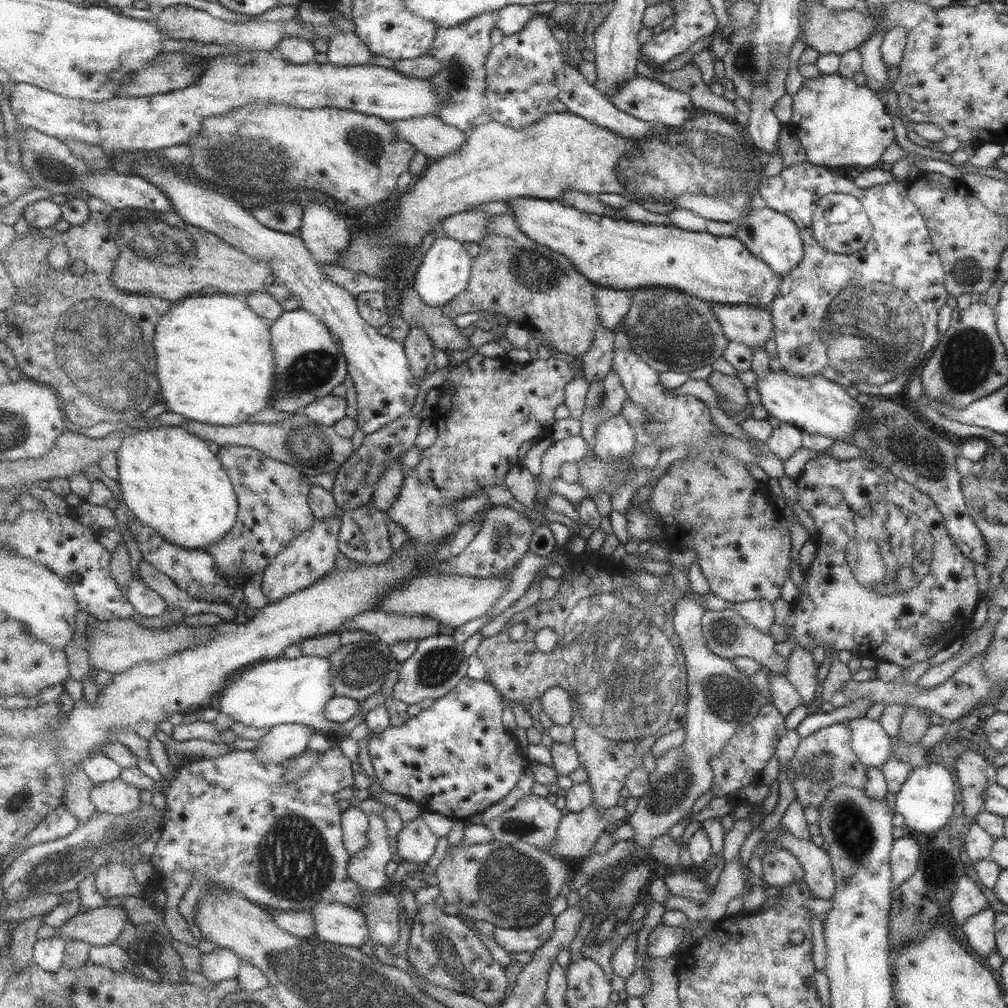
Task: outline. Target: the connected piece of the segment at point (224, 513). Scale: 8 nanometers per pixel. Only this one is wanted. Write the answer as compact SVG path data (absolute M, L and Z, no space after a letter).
M159 427L158 429L151 429L147 431L141 431L140 433L134 434L135 436L127 436L121 444L121 448L117 450L118 465L120 470L120 479L117 481L120 484L120 490L124 503L129 508L129 514L135 516L139 521L143 522L144 525L155 529L164 539L167 539L173 544L188 549L202 549L208 544L213 544L216 540L224 537L232 528L236 525L239 512L239 501L237 493L234 489L231 477L228 472L224 469L224 464L221 462L218 454L210 449L210 443L207 440L199 436L195 436L188 428L185 427Z

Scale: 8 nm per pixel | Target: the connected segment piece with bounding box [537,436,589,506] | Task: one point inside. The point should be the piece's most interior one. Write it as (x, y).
(574, 449)

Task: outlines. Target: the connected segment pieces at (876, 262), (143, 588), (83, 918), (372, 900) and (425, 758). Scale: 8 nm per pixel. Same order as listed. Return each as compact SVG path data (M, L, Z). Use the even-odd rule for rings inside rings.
M807 161L792 164L779 172L775 176L765 177L757 188L758 196L765 202L765 207L775 209L777 212L784 213L796 223L799 229L800 239L803 241L804 254L801 255L800 262L796 264L787 274L780 275L780 284L776 288L776 296L771 300L769 305L769 314L771 316L771 325L773 325L773 334L775 346L777 350L777 360L779 360L781 368L787 372L789 376L795 378L807 378L807 376L823 376L827 380L832 380L834 384L843 388L853 387L857 390L865 390L863 394L875 394L875 396L891 396L895 392L899 392L905 384L909 384L909 380L913 380L913 376L917 376L917 372L913 368L921 368L921 364L925 364L925 360L931 357L930 350L937 348L937 342L941 339L941 308L945 308L945 304L949 304L948 289L944 283L944 264L941 264L939 255L935 252L930 241L930 236L923 220L922 214L915 208L915 205L908 199L908 184L899 181L881 183L869 188L861 188L854 184L850 176L841 176L841 172L833 172L833 167L822 167L821 165L811 164ZM829 193L847 193L854 196L862 206L867 215L868 221L872 226L871 236L863 245L863 248L849 254L837 254L830 250L825 250L811 236L812 212L817 206L818 200Z
M141 578L131 579L128 587L126 596L139 614L156 617L163 613L169 605L165 598L151 590L150 586Z
M103 905L75 915L68 924L58 929L63 940L81 940L95 946L109 946L123 934L130 923L129 913L121 907Z
M367 893L367 903L359 908L365 916L369 937L372 942L385 947L394 947L401 939L399 919L405 904L393 893Z
M468 676L465 677L456 688L441 698L438 698L427 709L421 710L420 713L414 717L408 717L407 720L398 727L389 727L385 731L374 736L368 741L368 752L370 760L374 768L374 774L376 779L381 782L383 790L386 794L395 794L406 797L407 799L415 802L423 812L427 813L440 813L446 818L451 820L467 820L471 816L485 812L492 804L497 804L500 800L503 800L505 796L509 796L509 792L516 788L523 776L523 772L527 770L528 765L531 763L528 758L523 755L519 742L515 740L515 737L511 734L511 730L506 727L504 723L504 710L508 705L504 696L499 692L498 688L493 683L482 680L473 680Z

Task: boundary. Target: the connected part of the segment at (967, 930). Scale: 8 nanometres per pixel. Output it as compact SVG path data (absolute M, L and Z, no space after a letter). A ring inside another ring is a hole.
M989 906L969 916L963 921L961 930L967 943L978 954L986 958L995 949L994 916L996 912Z

